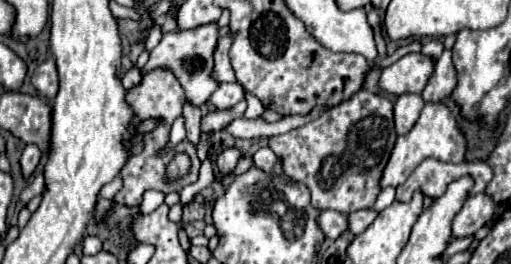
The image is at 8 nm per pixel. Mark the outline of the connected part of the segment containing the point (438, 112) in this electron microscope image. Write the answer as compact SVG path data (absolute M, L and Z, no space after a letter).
M426 103L420 113L418 123L410 129L410 133L396 139L394 151L384 169L380 185L382 187L402 185L408 179L408 175L428 157L434 157L438 161L448 161L448 163L460 163L460 161L464 161L464 155L466 155L466 139L464 139L464 133L460 131L460 127L456 125L452 111L444 103Z

